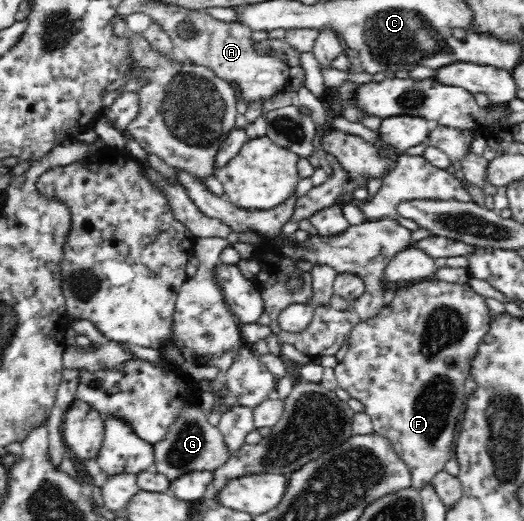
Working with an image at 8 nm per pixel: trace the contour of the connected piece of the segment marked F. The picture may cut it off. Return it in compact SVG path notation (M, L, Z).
M423 280L412 286L398 288L395 290L395 298L386 307L381 309L378 316L367 319L365 322L356 324L349 333L349 348L342 361L335 367L334 372L339 388L345 390L351 398L358 400L364 406L364 412L371 418L374 432L387 438L399 457L408 465L411 472L411 487L421 491L422 487L429 486L436 473L445 470L445 463L454 455L454 441L458 433L459 423L462 420L462 413L465 412L468 395L464 391L464 381L471 376L471 362L478 354L478 347L491 331L494 323L494 315L487 307L486 299L477 295L468 284L445 283L443 281Z

